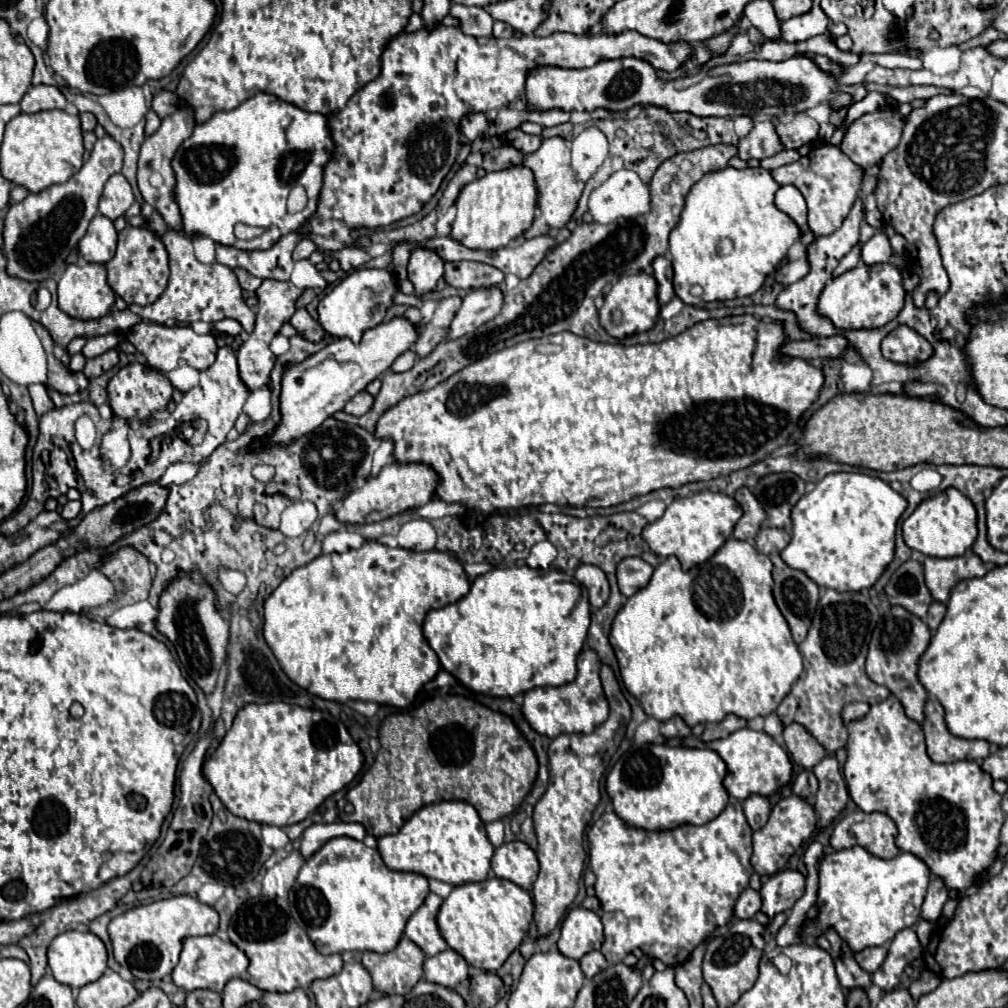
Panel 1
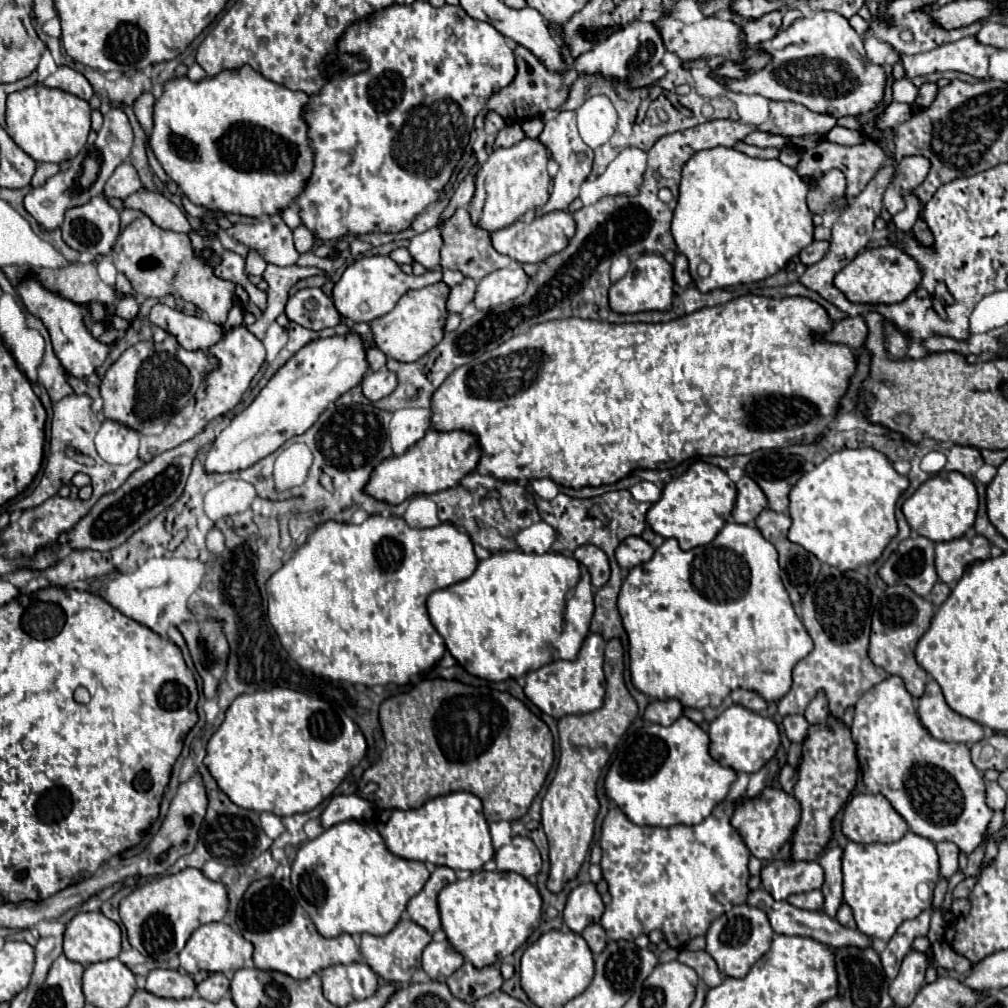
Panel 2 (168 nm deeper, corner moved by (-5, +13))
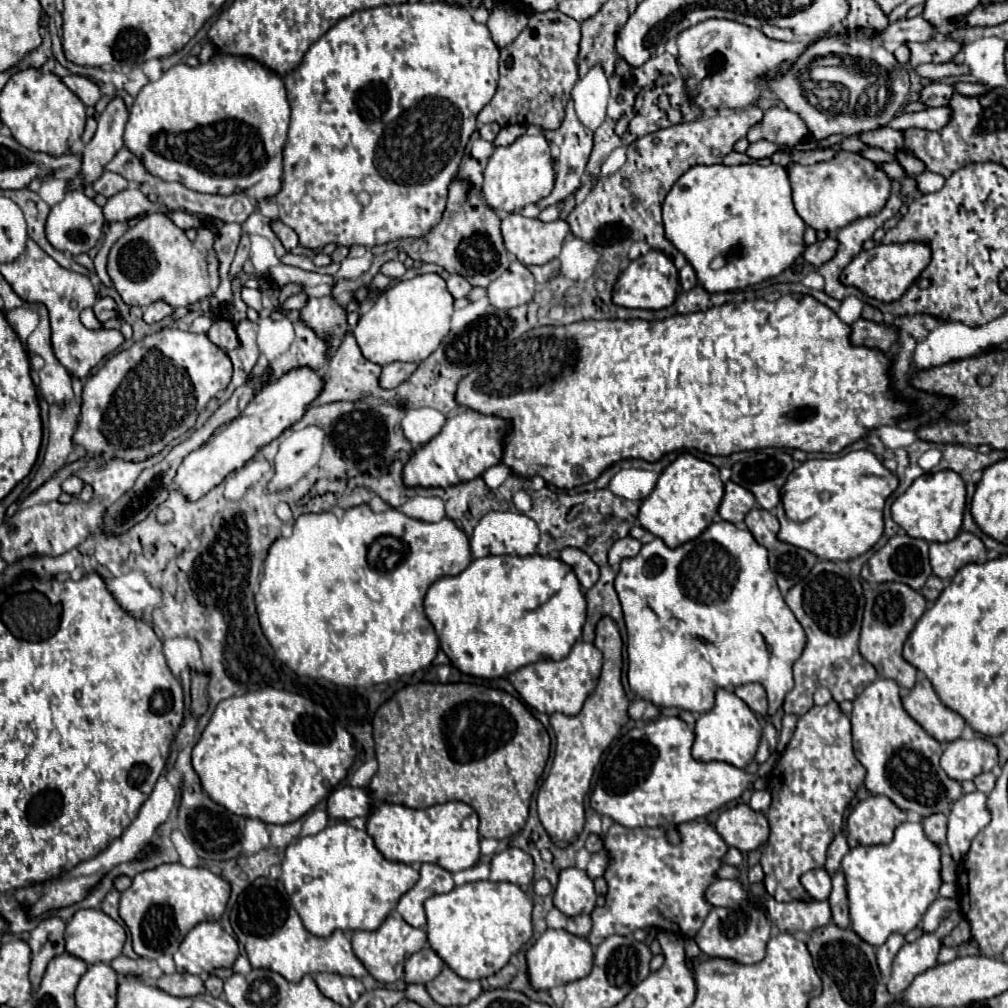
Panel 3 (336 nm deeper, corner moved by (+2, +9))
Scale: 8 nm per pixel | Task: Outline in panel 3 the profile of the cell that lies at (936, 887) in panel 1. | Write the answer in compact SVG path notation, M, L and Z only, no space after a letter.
M931 815L927 819L921 819L925 835L935 843L937 847L945 845L945 833L947 833L947 817L945 815Z

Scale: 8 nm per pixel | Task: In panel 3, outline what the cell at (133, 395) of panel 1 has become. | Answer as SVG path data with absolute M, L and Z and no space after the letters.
M177 327L151 333L149 337L135 341L129 349L113 355L85 383L79 427L73 435L73 441L77 445L83 445L85 451L103 457L123 457L129 461L147 459L193 427L205 403L217 393L225 391L231 381L231 371L231 361L225 351L213 345L203 333L197 335L191 331L181 331Z

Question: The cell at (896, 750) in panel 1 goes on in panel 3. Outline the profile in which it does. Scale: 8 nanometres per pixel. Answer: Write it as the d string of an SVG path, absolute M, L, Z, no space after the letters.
M875 679L853 701L851 713L855 757L867 769L865 787L871 795L889 797L901 811L917 813L921 819L943 811L949 815L951 803L961 799L963 787L939 767L943 747L903 709L899 685L891 679Z

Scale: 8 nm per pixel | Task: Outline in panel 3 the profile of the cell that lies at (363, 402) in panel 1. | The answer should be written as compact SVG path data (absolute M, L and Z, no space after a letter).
M389 363L383 367L383 373L379 377L379 387L381 389L395 389L399 383L403 383L413 371L417 363Z

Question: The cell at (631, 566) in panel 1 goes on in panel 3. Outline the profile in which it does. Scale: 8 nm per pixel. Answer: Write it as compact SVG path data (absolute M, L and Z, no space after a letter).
M629 535L623 537L623 539L617 539L613 543L613 547L609 549L609 563L611 563L611 567L617 571L619 563L623 559L627 559L627 557L635 557L639 553L639 549L641 549L641 541L633 539Z

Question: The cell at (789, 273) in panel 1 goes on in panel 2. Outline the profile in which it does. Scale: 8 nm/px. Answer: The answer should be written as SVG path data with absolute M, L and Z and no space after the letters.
M814 241L814 243L810 243L810 245L804 247L802 253L800 253L802 263L804 263L804 265L814 265L814 263L818 263L818 261L824 257L824 253L828 251L828 247L830 247L828 241Z

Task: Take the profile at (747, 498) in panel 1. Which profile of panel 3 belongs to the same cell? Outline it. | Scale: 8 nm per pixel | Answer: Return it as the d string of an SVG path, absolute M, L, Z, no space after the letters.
M733 481L725 483L725 497L723 497L721 507L719 507L721 519L737 525L745 519L745 515L753 507L755 507L755 497L751 495L751 491L747 491L745 487L739 487Z

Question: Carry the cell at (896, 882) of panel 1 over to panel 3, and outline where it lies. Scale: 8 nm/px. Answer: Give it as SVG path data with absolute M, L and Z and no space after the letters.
M901 823L889 845L855 847L841 863L853 931L873 947L881 947L891 933L907 935L919 925L929 905L937 899L941 877L941 851L923 833L921 823Z

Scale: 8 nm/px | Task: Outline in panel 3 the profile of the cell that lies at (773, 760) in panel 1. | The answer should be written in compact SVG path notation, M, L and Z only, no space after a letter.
M719 689L717 699L715 699L715 707L697 717L695 743L693 743L691 751L693 751L693 757L697 761L705 761L705 763L723 761L723 763L729 763L733 767L745 769L757 753L761 733L763 733L763 727L757 721L755 713L735 693Z

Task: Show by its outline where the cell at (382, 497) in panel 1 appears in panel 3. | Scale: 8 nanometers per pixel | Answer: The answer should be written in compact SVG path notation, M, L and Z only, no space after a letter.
M461 409L451 415L443 429L423 447L419 447L407 465L403 467L403 483L405 487L453 487L463 481L471 481L483 475L489 467L499 463L503 453L503 435L509 425L491 415L481 415L471 409Z

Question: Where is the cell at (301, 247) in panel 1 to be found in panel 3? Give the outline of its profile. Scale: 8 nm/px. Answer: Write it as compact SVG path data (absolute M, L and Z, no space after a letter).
M273 221L273 231L277 233L277 237L281 239L281 243L283 243L283 247L285 247L287 251L293 251L293 249L299 245L299 239L297 239L295 231L293 231L291 227L287 227L285 223Z

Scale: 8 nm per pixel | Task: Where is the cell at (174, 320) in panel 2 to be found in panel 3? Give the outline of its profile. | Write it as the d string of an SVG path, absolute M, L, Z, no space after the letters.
M155 301L143 311L143 321L145 323L159 323L169 315L171 315L171 307L167 303L163 303L163 301Z

